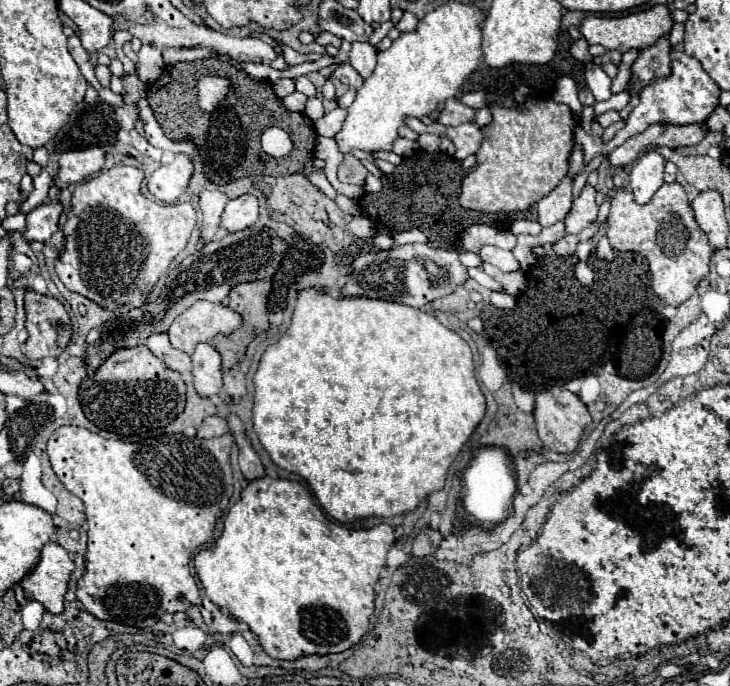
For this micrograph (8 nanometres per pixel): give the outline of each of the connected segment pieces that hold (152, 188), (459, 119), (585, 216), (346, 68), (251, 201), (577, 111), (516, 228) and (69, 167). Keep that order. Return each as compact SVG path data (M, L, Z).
M177 154L173 162L157 168L149 178L149 192L161 202L175 202L187 192L193 176L193 160L185 154Z
M449 98L443 106L443 110L439 112L437 116L437 122L443 124L443 126L457 126L457 124L463 124L463 122L471 122L475 110L461 104L457 98Z
M585 184L579 198L573 200L573 206L569 214L565 216L565 232L567 234L579 234L587 224L591 224L597 218L597 204L595 204L595 188L591 184Z
M351 64L339 66L339 68L333 72L333 78L341 80L343 84L347 84L347 86L351 86L351 88L361 88L361 84L363 84L363 78L359 76L359 72L357 72Z
M243 194L227 202L221 216L221 228L227 232L237 232L251 226L259 218L259 200L255 194Z
M563 76L563 78L557 80L555 92L553 92L553 100L561 102L561 104L567 104L573 110L573 114L581 120L583 104L579 102L579 98L577 98L577 86L575 86L575 82L569 76Z
M515 220L513 224L509 226L509 232L513 232L515 236L519 234L531 234L531 236L537 236L541 232L541 224L538 221L532 220Z
M99 144L81 148L81 150L67 150L59 158L59 172L55 176L55 184L65 188L67 184L83 182L85 178L97 174L105 162L105 150Z

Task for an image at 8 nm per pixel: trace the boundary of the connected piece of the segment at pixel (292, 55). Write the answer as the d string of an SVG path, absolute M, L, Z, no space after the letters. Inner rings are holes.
M280 42L278 43L282 48L282 51L284 54L283 57L289 66L296 66L304 62L312 62L322 57L320 54L317 54L317 53L300 54L295 50L293 50L292 48L290 48L289 46Z

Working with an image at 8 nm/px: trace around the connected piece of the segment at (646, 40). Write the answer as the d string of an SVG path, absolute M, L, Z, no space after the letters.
M657 4L649 10L641 10L641 12L633 12L633 14L625 14L625 16L615 16L615 18L605 18L605 16L587 16L581 26L579 32L583 34L583 38L589 44L601 44L607 50L619 50L625 52L629 48L649 48L653 46L663 34L667 34L673 26L671 14L667 10L667 6Z

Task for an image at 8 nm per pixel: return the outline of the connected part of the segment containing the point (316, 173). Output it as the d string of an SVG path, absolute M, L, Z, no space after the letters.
M313 170L313 172L309 172L309 182L315 184L315 186L317 186L323 194L327 194L329 198L335 198L335 196L337 196L335 188L329 184L329 180L325 178L325 174L323 174L321 170Z

